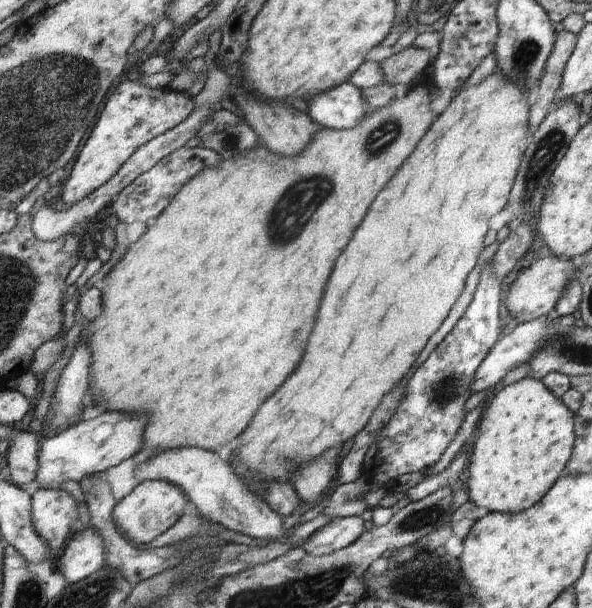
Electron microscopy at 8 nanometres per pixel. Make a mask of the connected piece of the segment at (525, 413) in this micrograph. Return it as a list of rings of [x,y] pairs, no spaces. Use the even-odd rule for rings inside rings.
[[[524,377],[519,381],[513,382],[510,385],[504,386],[490,400],[490,403],[485,404],[480,417],[477,420],[476,438],[474,438],[470,452],[467,467],[465,471],[467,475],[463,478],[465,490],[467,492],[467,500],[473,502],[477,507],[484,507],[491,513],[519,513],[533,504],[536,504],[542,496],[548,492],[548,489],[554,484],[554,481],[564,474],[566,461],[569,459],[572,445],[574,442],[573,433],[573,414],[568,410],[563,402],[556,398],[540,381]]]

